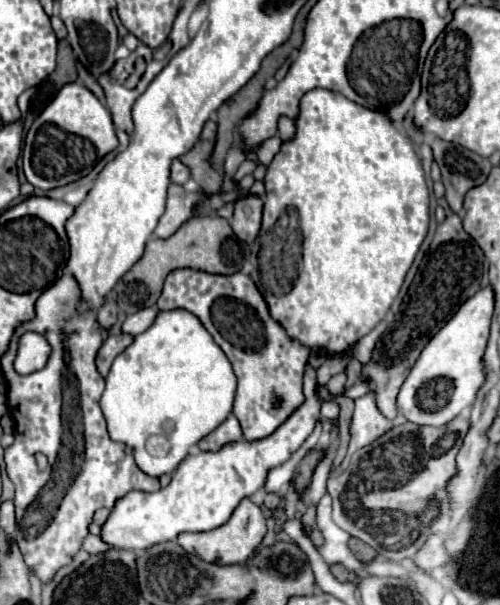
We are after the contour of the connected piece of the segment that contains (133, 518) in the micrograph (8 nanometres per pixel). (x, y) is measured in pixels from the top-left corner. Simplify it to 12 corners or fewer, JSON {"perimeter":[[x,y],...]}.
{"perimeter":[[306,402],[268,438],[186,456],[158,492],[118,498],[100,538],[146,550],[214,530],[264,486],[320,416]]}

